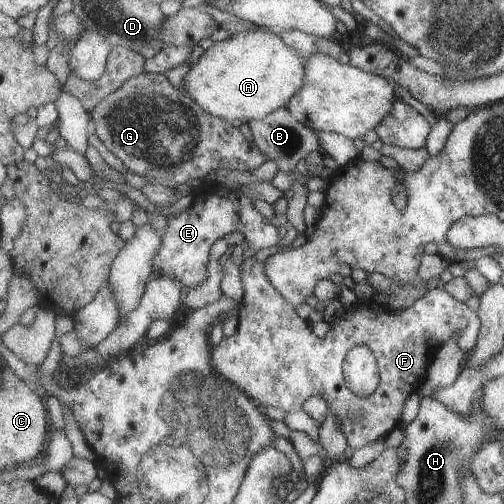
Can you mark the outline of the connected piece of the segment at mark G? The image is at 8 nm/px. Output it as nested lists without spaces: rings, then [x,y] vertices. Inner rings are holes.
[[[145,72],[127,80],[119,90],[96,104],[90,115],[98,138],[130,172],[143,176],[149,183],[167,188],[173,189],[191,180],[204,180],[217,169],[253,172],[269,160],[269,156],[247,138],[240,127],[236,128],[229,120],[205,112],[187,92],[177,90],[163,73]]]

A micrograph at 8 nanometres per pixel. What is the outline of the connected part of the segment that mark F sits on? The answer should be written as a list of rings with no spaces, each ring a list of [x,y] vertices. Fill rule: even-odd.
[[[246,256],[241,269],[241,278],[245,286],[245,298],[236,311],[240,318],[239,330],[233,336],[225,337],[217,347],[212,348],[213,366],[217,372],[223,374],[227,380],[241,386],[246,394],[256,401],[260,406],[279,407],[289,412],[301,410],[307,398],[311,396],[322,396],[327,402],[327,408],[337,414],[337,424],[345,432],[348,443],[353,449],[363,448],[375,440],[386,438],[387,434],[397,427],[405,402],[411,394],[415,394],[426,381],[431,360],[438,350],[437,346],[431,344],[435,340],[441,347],[452,338],[459,344],[459,348],[469,354],[475,350],[481,334],[482,320],[466,302],[457,300],[447,292],[447,289],[432,289],[427,291],[423,298],[419,298],[413,306],[403,308],[399,312],[389,312],[381,304],[372,301],[357,303],[344,310],[331,322],[331,330],[324,337],[318,337],[310,327],[311,322],[306,321],[297,314],[296,306],[271,282],[265,270],[265,261],[257,260],[255,257]],[[355,346],[369,346],[379,356],[379,368],[381,369],[381,380],[377,390],[371,396],[363,398],[357,396],[347,384],[343,362],[345,356]]]

